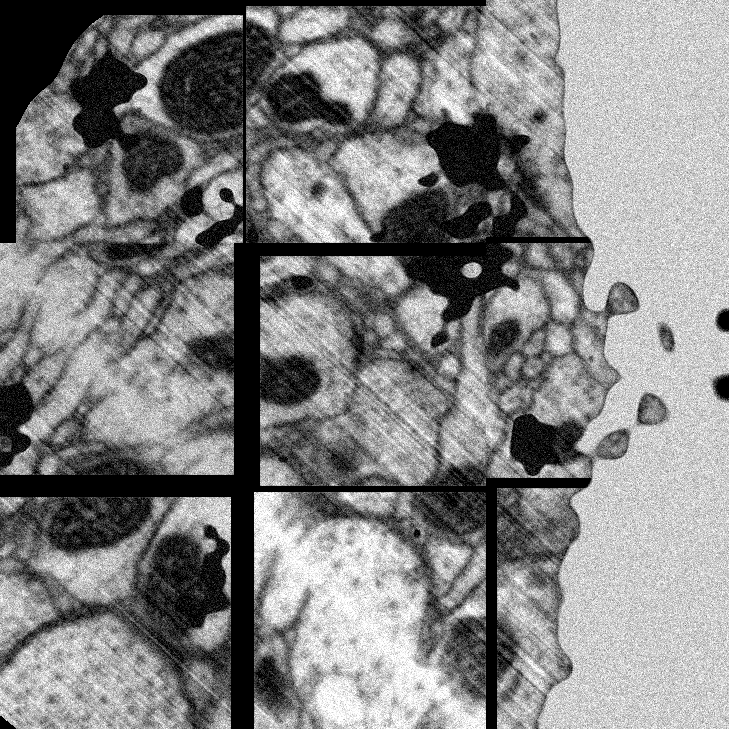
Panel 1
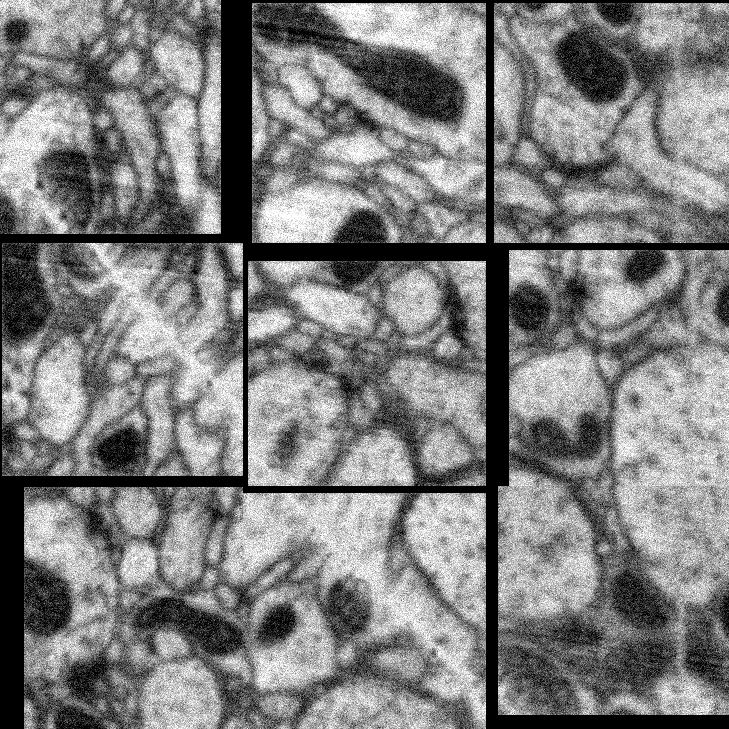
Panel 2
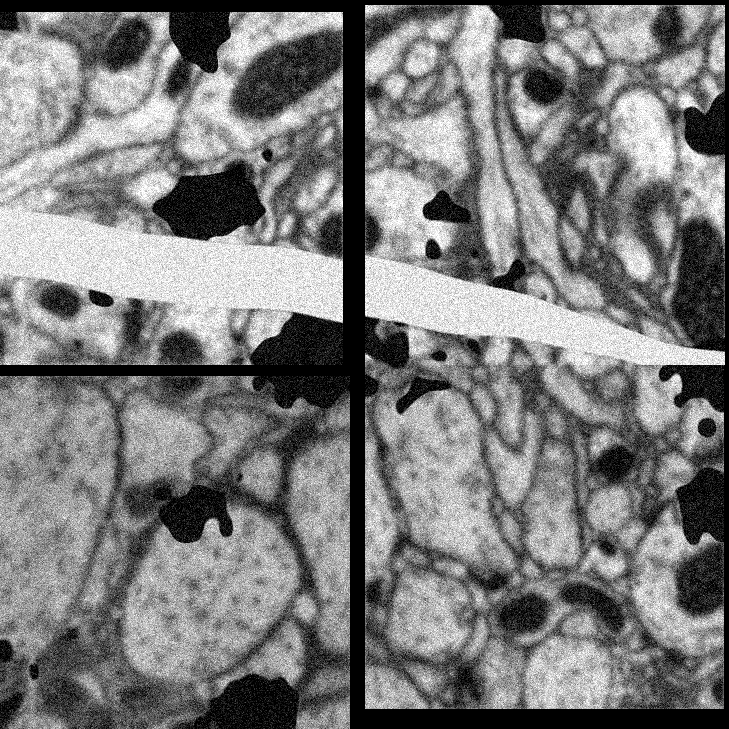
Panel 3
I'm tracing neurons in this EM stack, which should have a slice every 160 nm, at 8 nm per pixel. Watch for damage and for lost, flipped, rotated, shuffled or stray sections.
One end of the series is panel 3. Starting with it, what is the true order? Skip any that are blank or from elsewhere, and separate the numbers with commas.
3, 2, 1

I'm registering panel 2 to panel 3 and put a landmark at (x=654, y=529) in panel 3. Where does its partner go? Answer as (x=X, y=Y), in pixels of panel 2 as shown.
(x=94, y=537)

